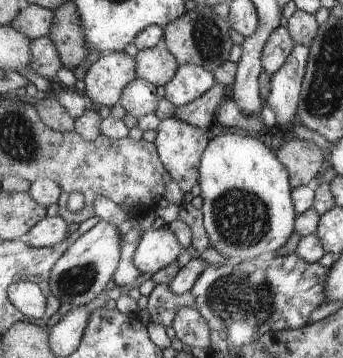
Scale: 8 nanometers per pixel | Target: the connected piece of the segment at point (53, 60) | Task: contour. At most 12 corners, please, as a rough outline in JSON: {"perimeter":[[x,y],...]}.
{"perimeter":[[49,36],[31,39],[30,67],[52,81],[62,63]]}

